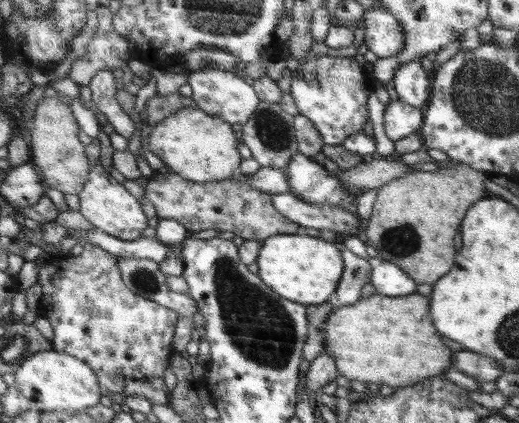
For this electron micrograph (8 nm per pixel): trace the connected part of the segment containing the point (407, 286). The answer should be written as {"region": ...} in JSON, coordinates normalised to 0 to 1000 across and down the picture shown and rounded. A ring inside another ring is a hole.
{"region":[[[711,610],[717,624],[719,669],[726,693],[742,700],[780,700],[803,686],[803,667],[788,657],[788,650],[773,631],[730,610]]]}

